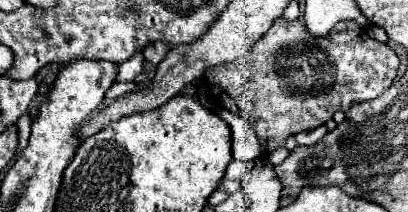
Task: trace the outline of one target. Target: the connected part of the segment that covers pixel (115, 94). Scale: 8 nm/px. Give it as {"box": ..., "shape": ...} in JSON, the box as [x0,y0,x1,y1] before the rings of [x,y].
{"box":[106,82,136,100],"shape":[[[116,82],[116,84],[112,84],[112,88],[108,88],[108,94],[106,94],[106,98],[110,98],[110,100],[116,100],[116,98],[120,98],[122,94],[126,94],[126,92],[132,92],[136,88],[136,82]]]}

